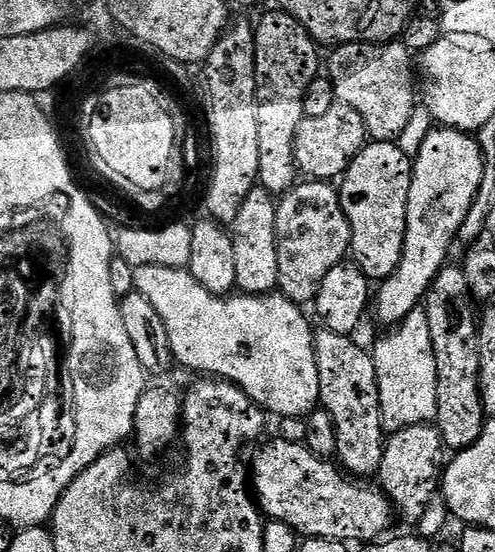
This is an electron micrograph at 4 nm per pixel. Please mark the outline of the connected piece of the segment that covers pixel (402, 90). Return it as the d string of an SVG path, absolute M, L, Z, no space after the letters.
M400 41L386 43L342 43L334 50L329 60L330 81L333 83L334 97L342 104L355 110L366 120L368 135L374 141L397 140L408 127L412 114L417 109L417 70L415 60L408 48Z

